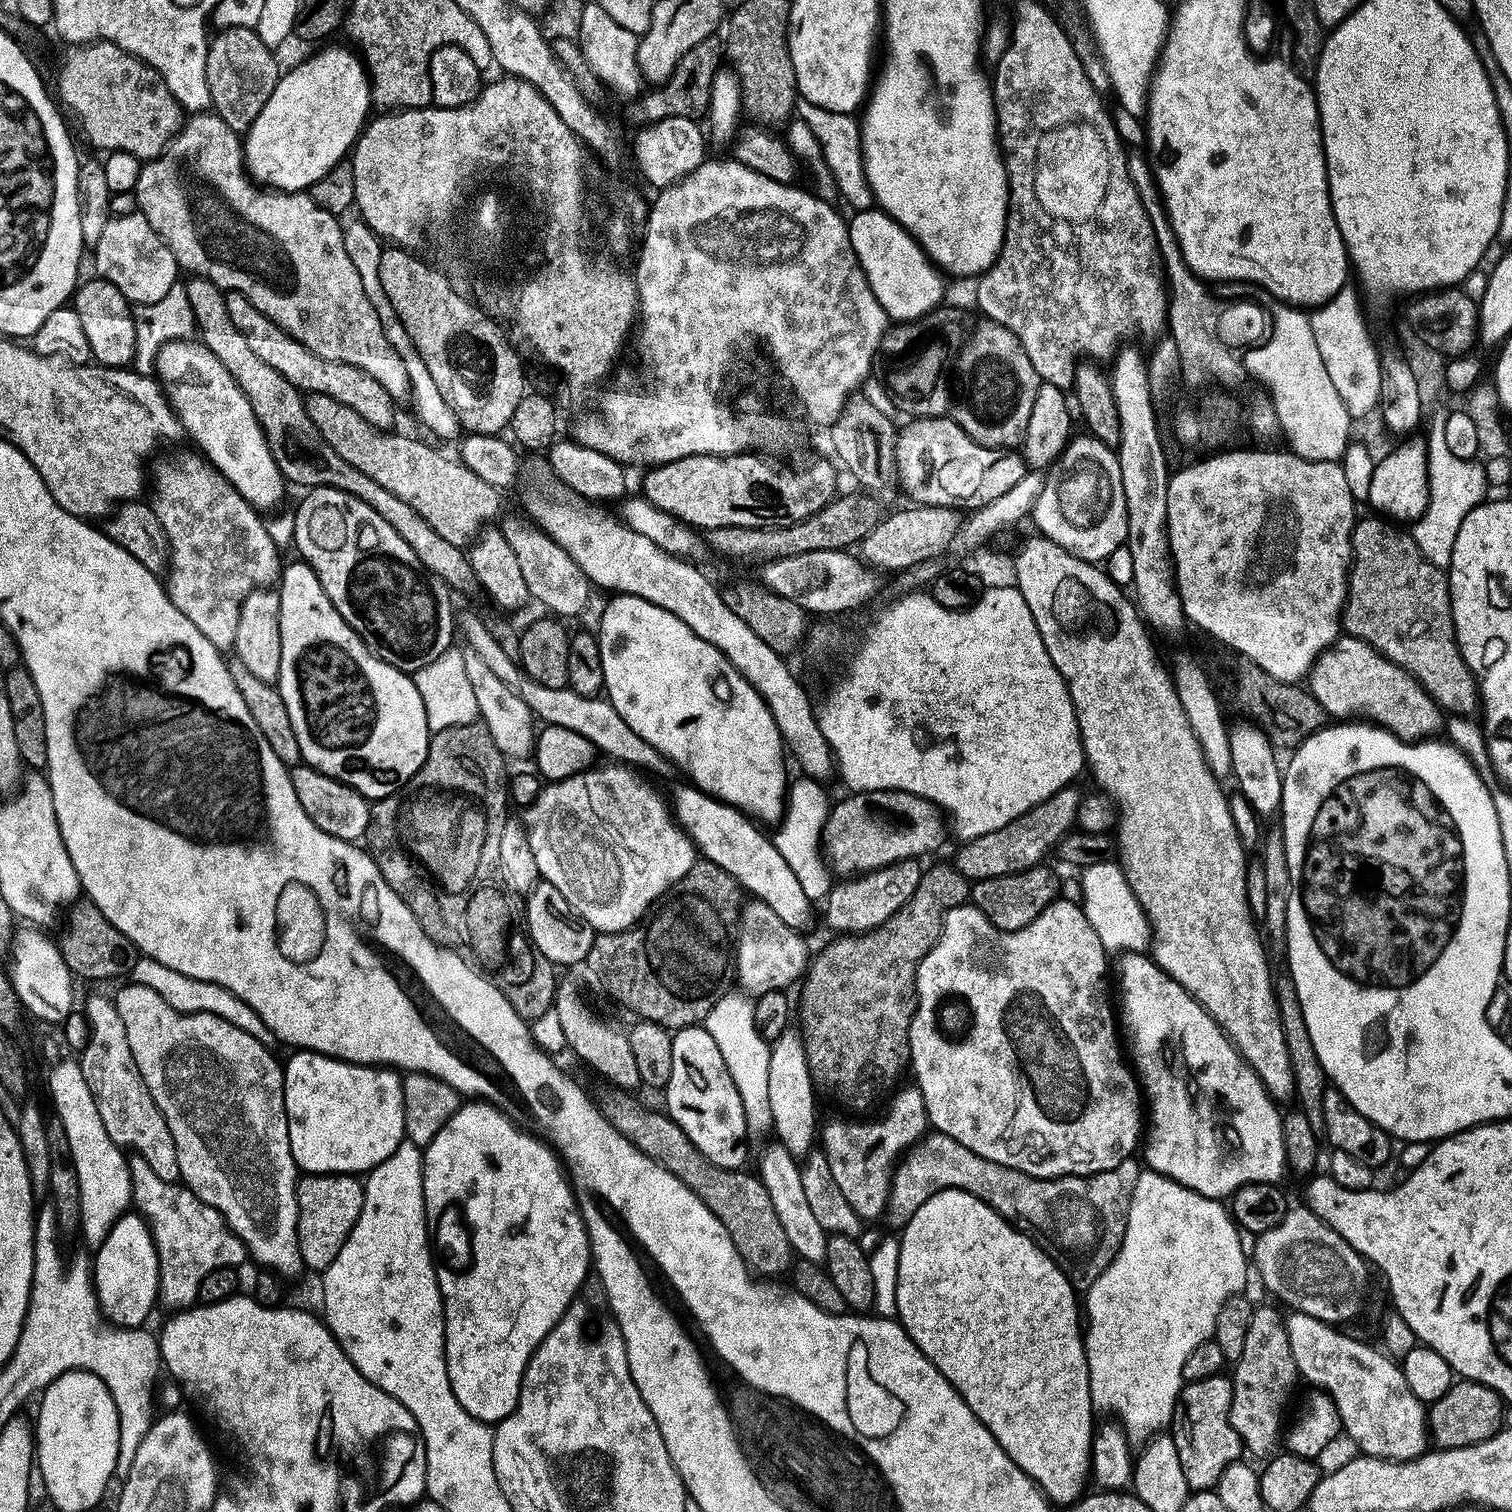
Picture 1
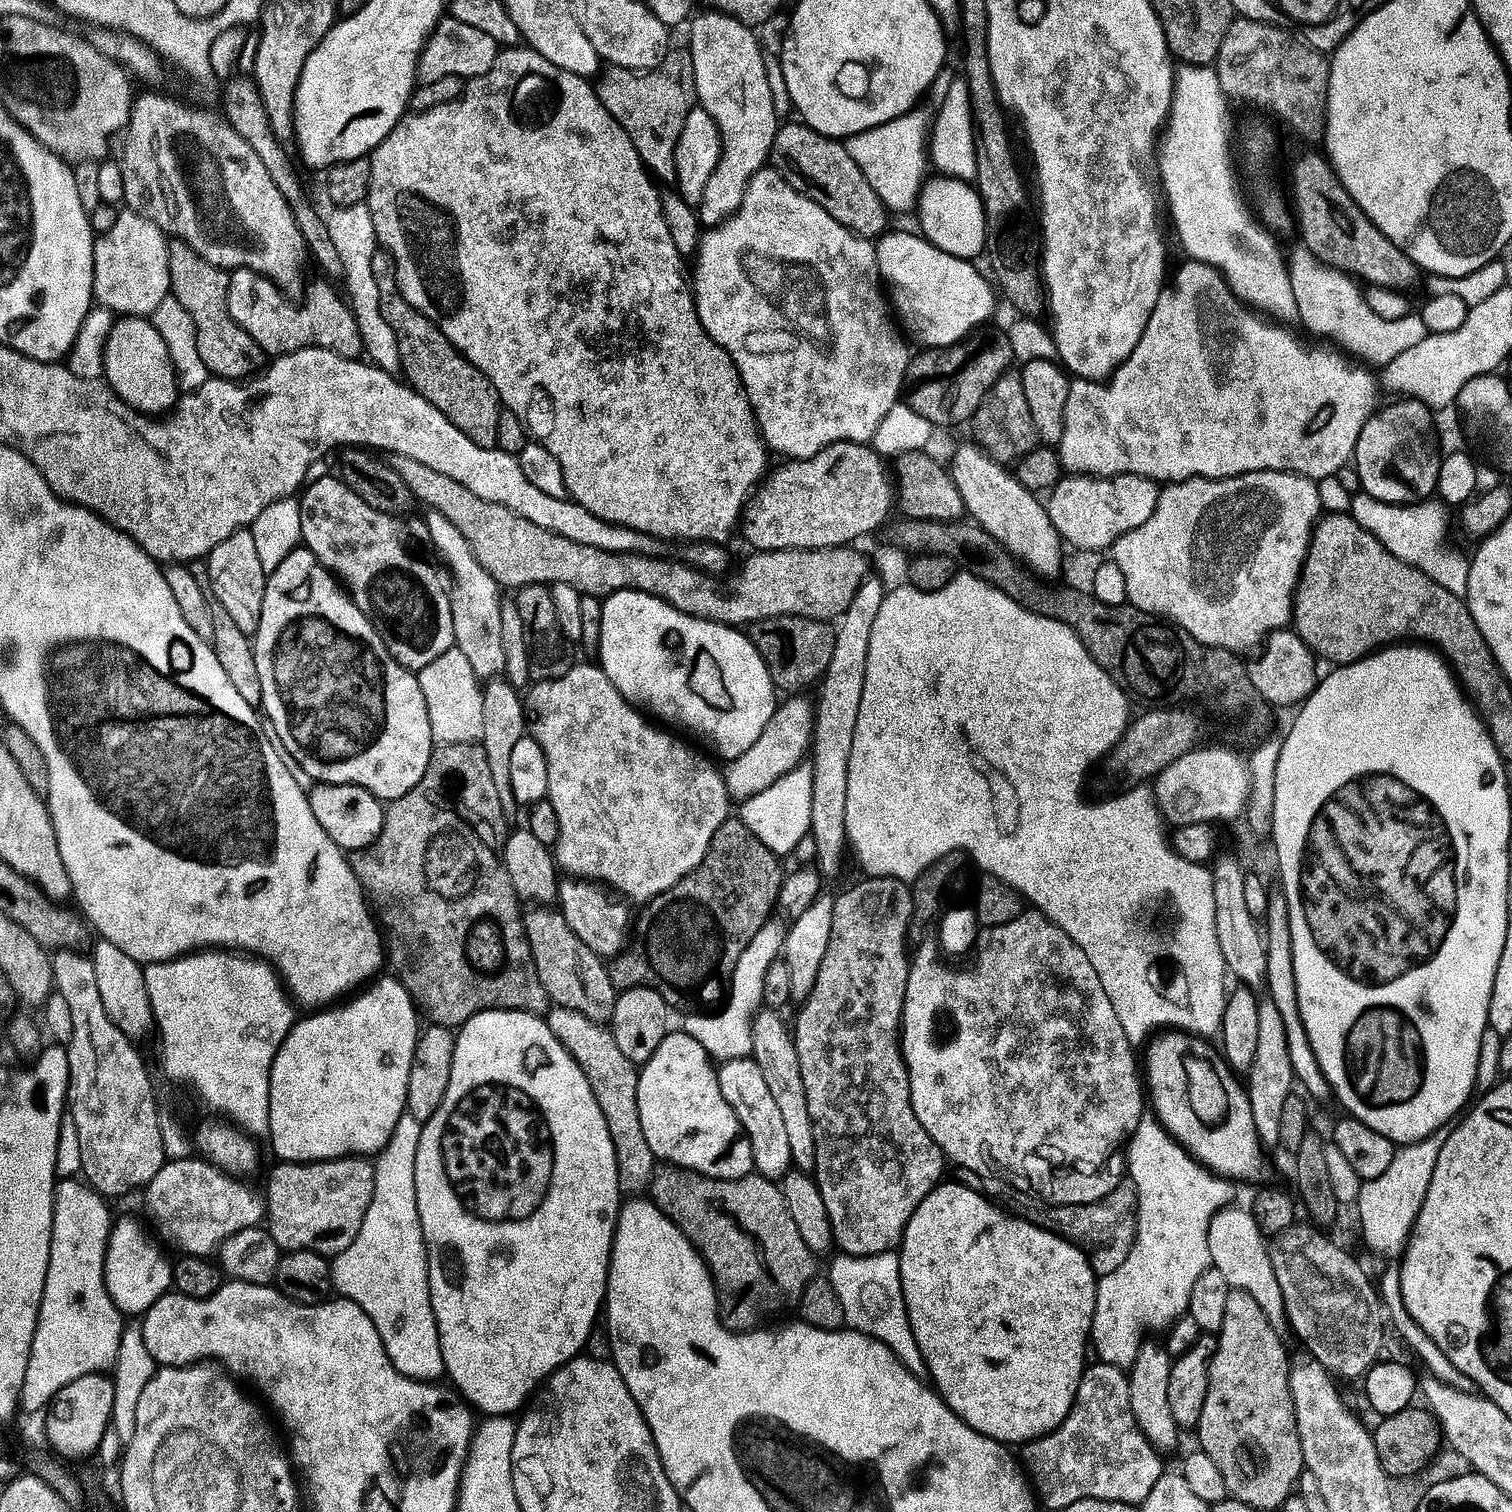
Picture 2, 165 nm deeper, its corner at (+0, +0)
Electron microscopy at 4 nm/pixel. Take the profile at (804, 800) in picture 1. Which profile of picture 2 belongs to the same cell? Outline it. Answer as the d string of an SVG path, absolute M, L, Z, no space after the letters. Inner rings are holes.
M778 920L769 921L755 935L736 964L735 973L728 984L730 998L724 1010L710 1016L692 1016L684 1025L686 1033L704 1046L715 1061L728 1063L734 1060L747 1059L753 1055L753 1021L763 1005L765 982L769 976L769 970L783 955L788 929L787 925L782 926Z

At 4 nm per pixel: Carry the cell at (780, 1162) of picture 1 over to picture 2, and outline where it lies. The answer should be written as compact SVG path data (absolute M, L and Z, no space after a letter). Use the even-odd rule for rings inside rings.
M747 1058L721 1063L718 1071L722 1094L725 1095L726 1102L735 1108L743 1131L750 1137L755 1171L766 1180L783 1181L784 1175L794 1168L789 1135L786 1134L782 1113L766 1086L761 1067L753 1058Z

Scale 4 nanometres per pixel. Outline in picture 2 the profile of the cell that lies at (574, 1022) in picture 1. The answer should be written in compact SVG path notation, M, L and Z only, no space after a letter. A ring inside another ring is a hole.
M548 906L533 907L533 912L525 911L524 929L530 942L532 957L536 963L536 973L550 997L553 1005L569 1008L578 1014L586 1014L595 1024L607 1025L616 1009L618 989L612 981L609 965L601 956L594 954L566 922L559 911Z

